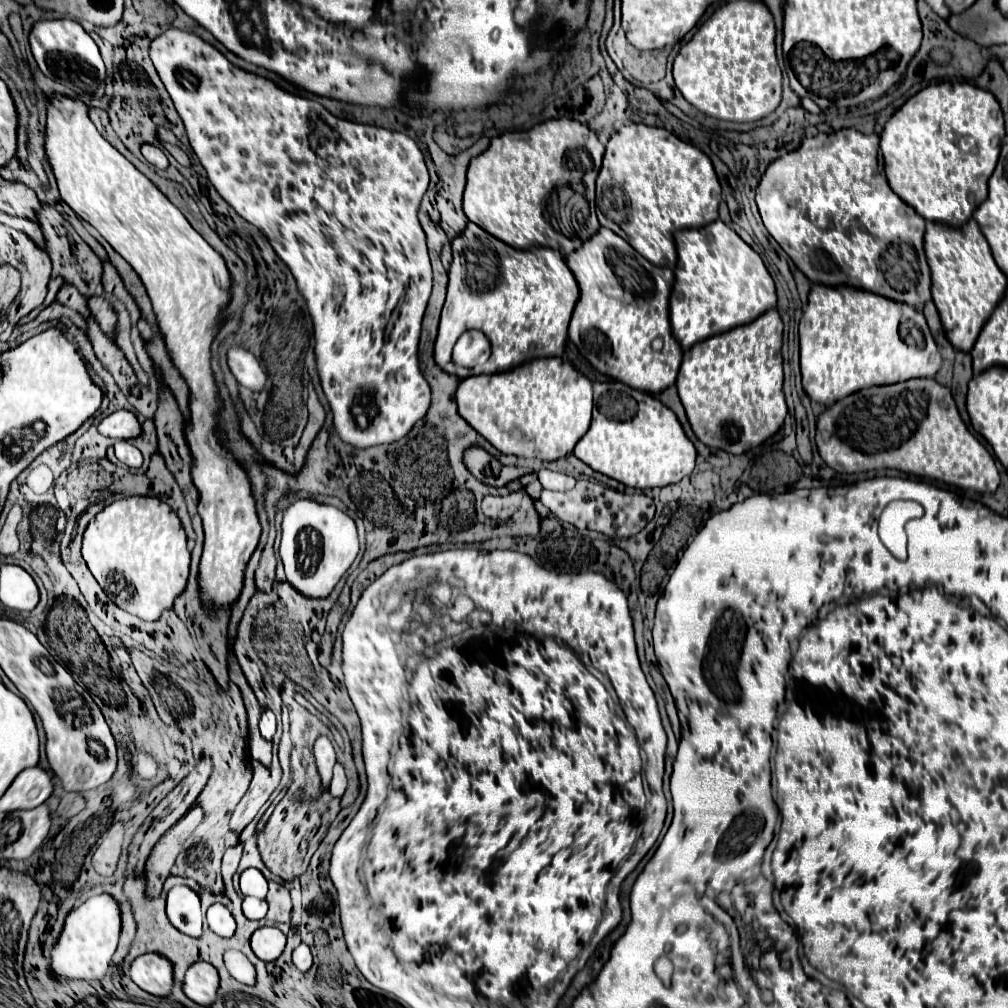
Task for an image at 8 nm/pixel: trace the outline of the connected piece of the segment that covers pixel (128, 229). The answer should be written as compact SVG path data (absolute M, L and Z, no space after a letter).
M51 94L47 96L47 124L45 124L45 158L55 174L57 188L61 200L69 204L69 208L89 222L111 246L119 252L139 274L141 282L147 288L153 310L157 314L159 328L165 336L167 348L171 352L173 364L181 376L187 380L191 390L191 424L187 424L187 442L191 442L191 452L195 456L195 472L193 480L199 488L199 514L203 518L205 530L205 548L199 566L199 580L203 600L213 600L217 606L233 604L239 598L243 584L243 570L257 548L261 526L255 512L255 500L251 496L249 480L243 468L227 454L225 448L219 446L215 436L215 410L219 406L217 388L213 382L211 366L209 366L209 346L217 332L217 316L219 310L229 300L229 270L225 268L225 260L201 238L199 232L191 228L187 218L161 194L161 190L143 176L121 152L117 152L91 124L89 108L73 96Z

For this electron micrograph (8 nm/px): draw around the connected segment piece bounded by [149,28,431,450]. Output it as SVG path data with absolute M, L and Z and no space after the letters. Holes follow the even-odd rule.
M177 28L165 30L161 36L157 36L151 42L149 48L151 60L155 64L155 70L159 72L161 82L165 84L177 114L183 120L191 150L195 152L199 164L207 172L207 180L213 184L213 188L221 194L221 198L249 224L259 228L277 256L285 262L285 266L291 270L299 294L305 298L309 316L313 320L313 330L315 330L315 360L317 360L317 374L319 374L319 384L325 392L325 398L329 402L329 408L333 412L333 424L339 434L339 438L345 444L351 444L355 448L373 448L373 446L383 446L383 444L393 444L405 438L413 426L423 420L429 412L431 406L431 386L425 380L425 376L419 370L419 358L417 358L417 344L419 344L419 330L421 330L421 318L431 294L431 262L427 254L427 244L425 244L425 232L417 220L419 204L421 198L427 190L429 184L429 172L423 160L423 154L419 146L405 134L385 130L379 126L369 126L349 120L335 118L329 114L321 104L303 98L299 94L287 92L279 88L273 80L257 76L253 72L245 72L243 68L233 66L215 46L207 44L201 40L197 34L189 34ZM239 180L261 180L269 186L237 186Z

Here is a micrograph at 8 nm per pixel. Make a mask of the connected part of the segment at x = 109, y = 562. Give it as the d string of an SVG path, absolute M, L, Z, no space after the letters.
M131 496L121 498L107 508L103 508L87 526L83 536L83 558L105 590L105 594L125 612L147 620L157 622L165 610L171 610L175 600L185 592L189 578L191 552L187 550L187 536L177 514L159 498L153 496Z

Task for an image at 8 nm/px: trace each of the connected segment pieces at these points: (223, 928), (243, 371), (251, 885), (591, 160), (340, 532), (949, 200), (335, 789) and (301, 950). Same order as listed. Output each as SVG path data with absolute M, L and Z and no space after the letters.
M221 902L213 904L213 906L207 910L207 922L209 922L209 928L211 928L217 936L223 936L223 938L233 936L235 926L237 926L233 914L231 914L229 908L223 906Z
M233 344L227 352L227 364L239 384L249 390L261 390L265 384L265 372L261 370L257 358L241 344Z
M249 868L241 874L241 894L243 896L255 896L255 898L261 898L265 900L267 898L267 878L255 870L255 868Z
M571 118L547 120L531 130L497 136L491 140L489 148L475 156L469 164L463 212L471 222L495 234L495 238L503 240L505 244L515 246L517 250L549 246L559 250L563 256L569 256L599 230L595 214L595 180L601 170L603 154L605 146L599 142L597 134L587 124Z
M303 498L283 510L281 530L283 536L279 554L285 564L287 582L293 588L299 588L299 592L305 592L305 596L331 594L359 552L355 522L335 506Z
M949 80L923 88L909 98L885 124L881 134L883 170L893 192L911 208L919 210L925 220L941 224L965 224L973 210L987 198L987 180L995 170L1001 140L1005 136L1005 120L999 102L989 90L965 80Z
M337 762L337 764L335 764L335 770L333 770L333 780L331 780L329 790L331 790L333 796L341 798L341 796L345 794L345 790L347 790L347 784L349 784L349 780L347 780L345 768L343 768L343 764Z
M299 944L293 952L293 962L301 972L307 972L313 966L313 954L307 944Z

